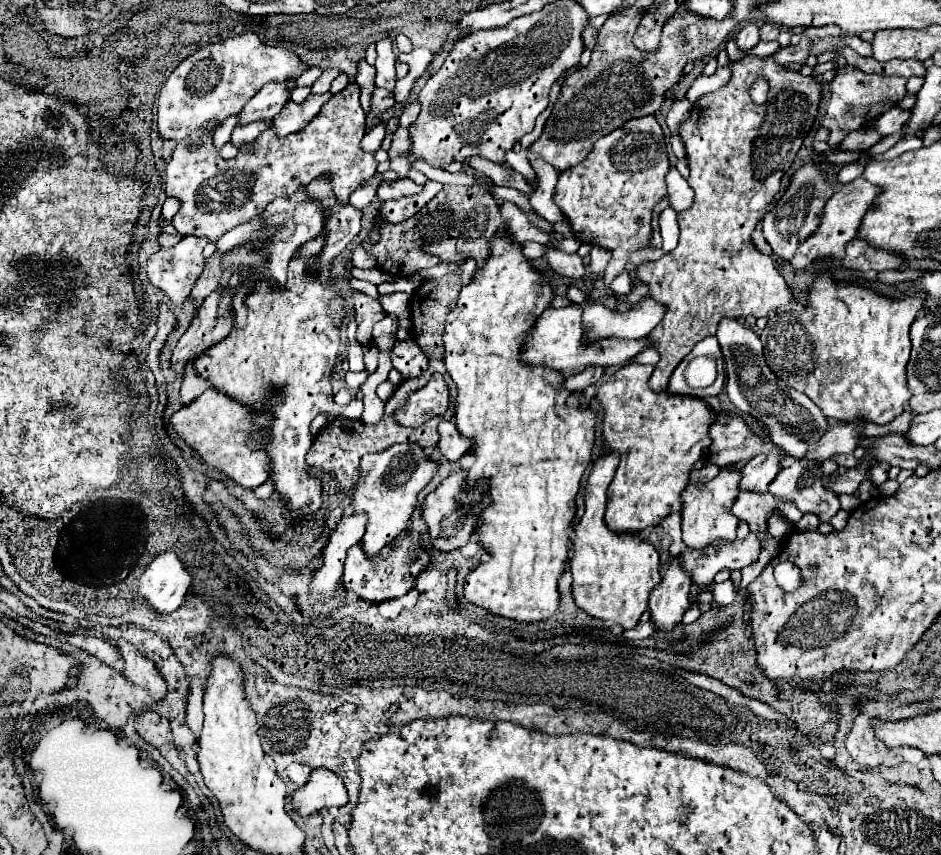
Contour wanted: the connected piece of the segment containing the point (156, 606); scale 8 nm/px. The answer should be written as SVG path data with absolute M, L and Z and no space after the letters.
M166 551L160 553L142 573L138 595L158 615L170 615L184 603L190 581L192 577L182 561L172 551Z

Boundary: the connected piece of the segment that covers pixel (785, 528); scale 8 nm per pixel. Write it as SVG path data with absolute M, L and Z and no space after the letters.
M772 515L772 517L768 519L768 533L770 533L772 537L784 539L790 531L792 531L792 529L790 529L790 523L788 523L786 519L782 519L782 517L778 517L778 515Z

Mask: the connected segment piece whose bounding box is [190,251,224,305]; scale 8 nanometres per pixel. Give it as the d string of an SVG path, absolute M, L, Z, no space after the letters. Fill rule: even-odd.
M216 251L208 261L206 267L202 271L202 275L198 277L198 283L194 285L190 297L194 299L196 305L200 305L200 301L204 297L208 297L212 291L220 291L220 287L224 287L224 273L220 269L220 251Z

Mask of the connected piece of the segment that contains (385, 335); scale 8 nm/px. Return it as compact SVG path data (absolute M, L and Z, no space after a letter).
M386 315L380 323L374 325L374 343L380 351L390 353L394 343L396 343L396 329L398 329L398 321L392 315Z

